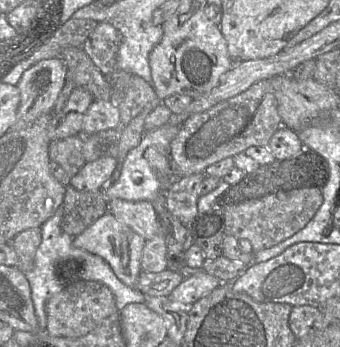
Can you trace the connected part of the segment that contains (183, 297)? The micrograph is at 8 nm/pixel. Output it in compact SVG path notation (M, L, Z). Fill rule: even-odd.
M201 271L184 278L170 293L169 298L180 305L191 306L220 284L221 282L218 278L205 271Z

